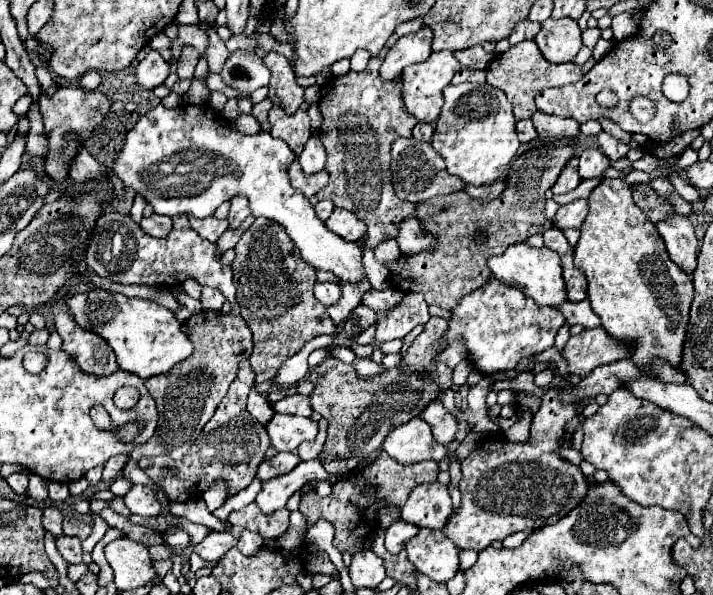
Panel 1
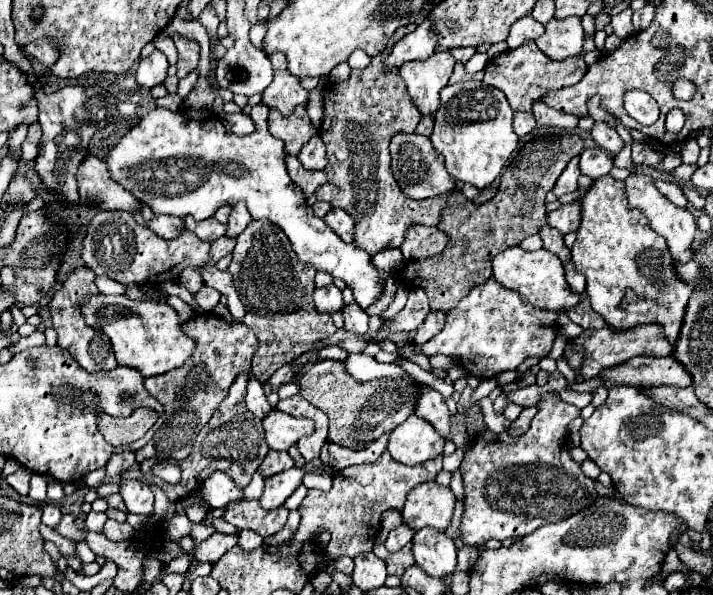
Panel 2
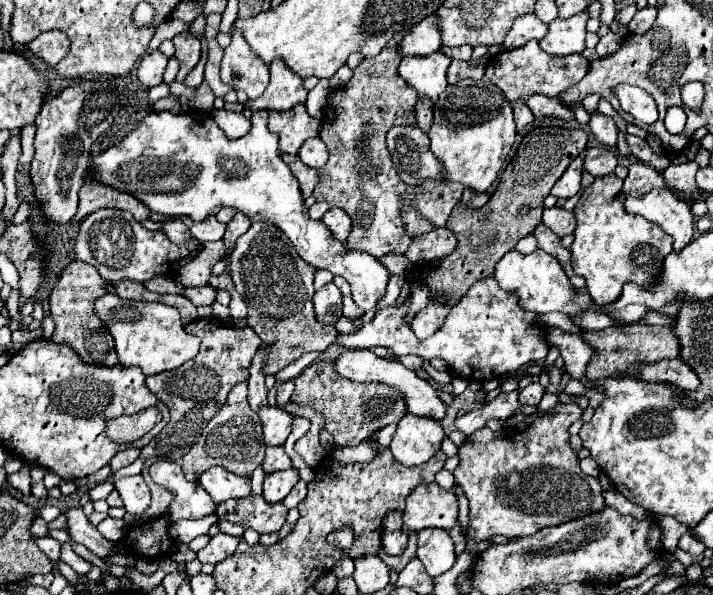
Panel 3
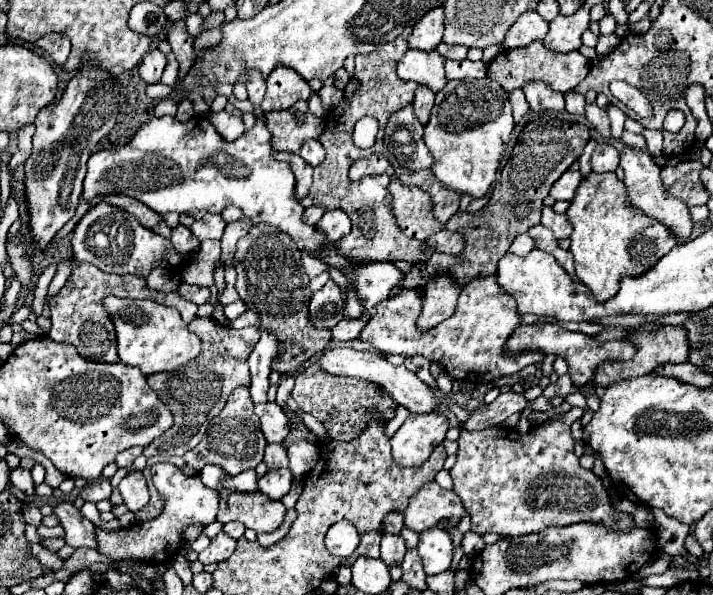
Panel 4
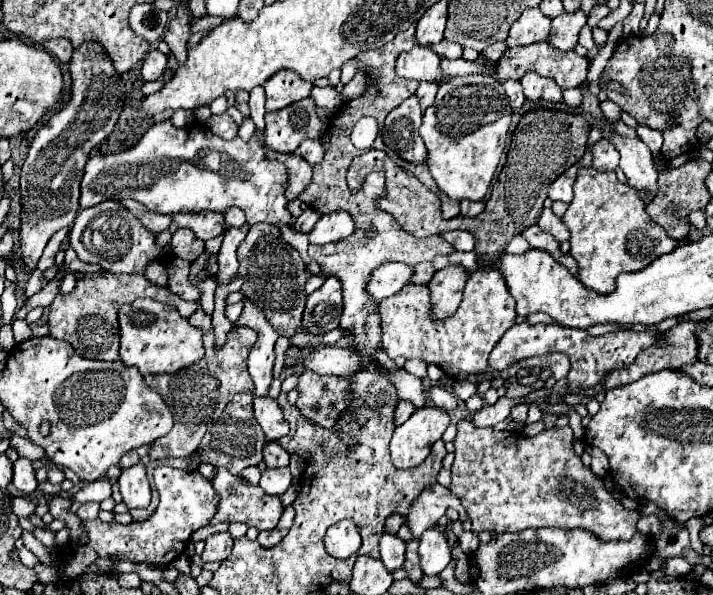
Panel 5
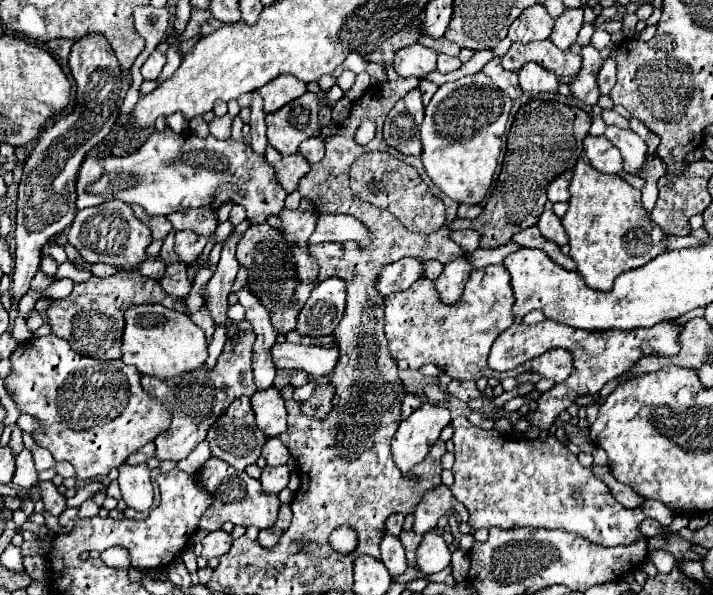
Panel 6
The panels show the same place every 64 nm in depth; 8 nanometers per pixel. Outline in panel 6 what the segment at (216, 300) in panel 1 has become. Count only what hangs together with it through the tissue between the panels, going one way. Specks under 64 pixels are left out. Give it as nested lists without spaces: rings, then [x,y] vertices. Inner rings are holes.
[[[184,264],[166,266],[166,272],[164,272],[162,280],[160,280],[160,286],[164,288],[166,294],[170,294],[174,298],[184,298],[192,288],[192,284],[190,284],[190,280],[186,276],[186,266]]]

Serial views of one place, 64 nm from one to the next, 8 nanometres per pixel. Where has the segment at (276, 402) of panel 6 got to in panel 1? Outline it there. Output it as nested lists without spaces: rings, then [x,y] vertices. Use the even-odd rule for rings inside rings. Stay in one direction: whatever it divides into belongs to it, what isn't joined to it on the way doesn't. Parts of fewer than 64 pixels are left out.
[[[274,414],[272,420],[266,424],[270,444],[280,452],[288,450],[294,452],[300,442],[312,440],[318,434],[318,426],[310,418],[302,416],[284,416],[284,414]]]

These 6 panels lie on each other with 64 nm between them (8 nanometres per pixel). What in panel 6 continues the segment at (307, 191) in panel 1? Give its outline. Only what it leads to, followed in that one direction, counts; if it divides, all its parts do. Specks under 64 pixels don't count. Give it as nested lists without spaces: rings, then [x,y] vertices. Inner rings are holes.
[[[270,144],[266,146],[266,162],[276,170],[276,180],[288,194],[298,188],[298,180],[310,170],[310,164],[302,154],[284,156]]]

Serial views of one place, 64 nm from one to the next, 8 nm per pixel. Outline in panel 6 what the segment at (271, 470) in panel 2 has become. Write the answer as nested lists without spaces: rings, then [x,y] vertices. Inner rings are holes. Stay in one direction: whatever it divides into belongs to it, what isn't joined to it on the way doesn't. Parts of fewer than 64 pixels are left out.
[[[268,438],[264,448],[262,448],[262,456],[266,458],[268,466],[280,466],[280,464],[288,462],[290,452],[280,438]]]

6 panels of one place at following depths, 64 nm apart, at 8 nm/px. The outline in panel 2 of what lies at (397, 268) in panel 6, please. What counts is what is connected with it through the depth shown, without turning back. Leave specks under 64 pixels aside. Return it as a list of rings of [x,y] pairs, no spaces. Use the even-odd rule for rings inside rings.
[[[256,104],[250,114],[256,130],[248,136],[234,136],[224,130],[218,114],[210,110],[168,112],[156,108],[106,154],[104,162],[112,180],[150,206],[154,214],[206,220],[224,204],[246,202],[252,220],[264,218],[280,226],[304,264],[342,278],[352,288],[356,304],[368,308],[382,294],[380,270],[372,264],[368,252],[342,242],[324,220],[312,214],[302,190],[288,176],[282,140],[268,132],[268,110]]]

